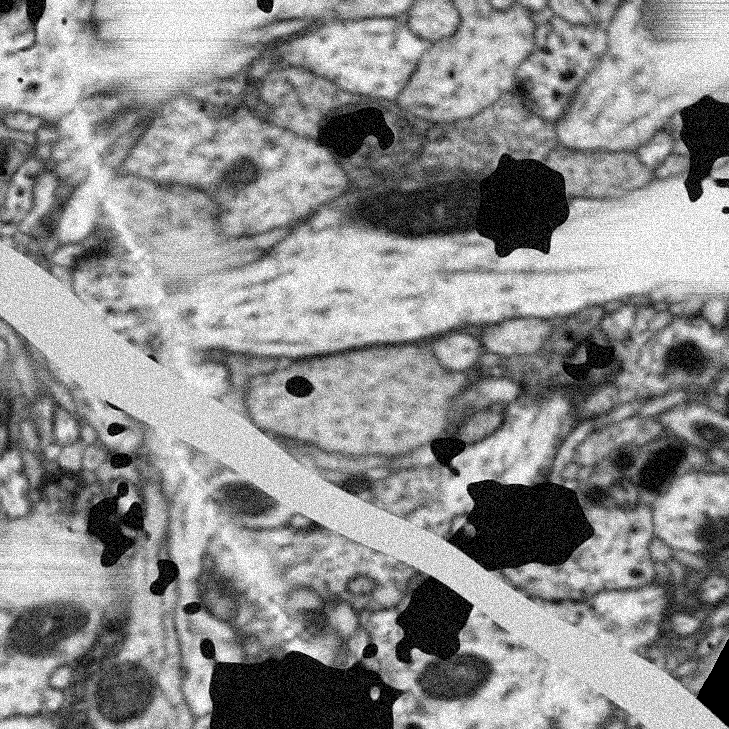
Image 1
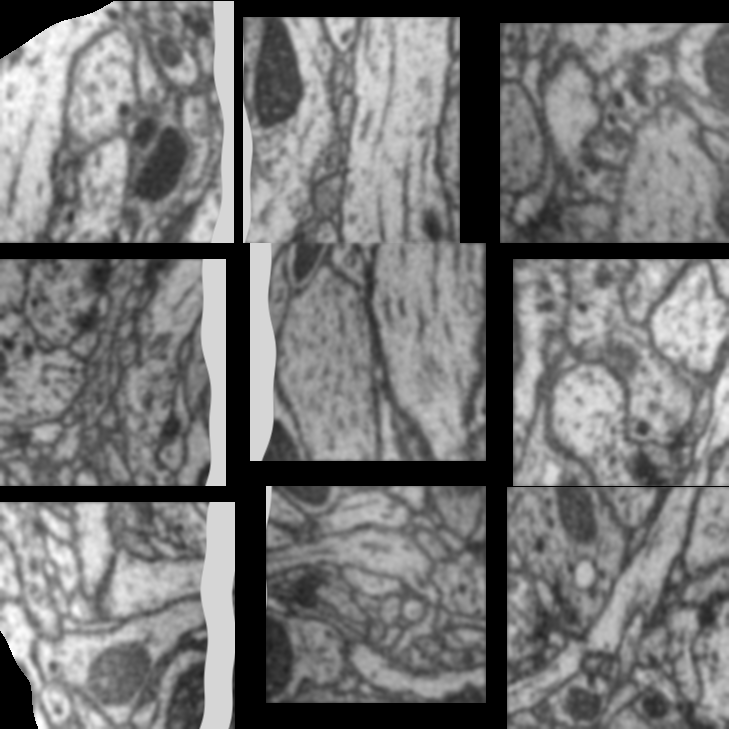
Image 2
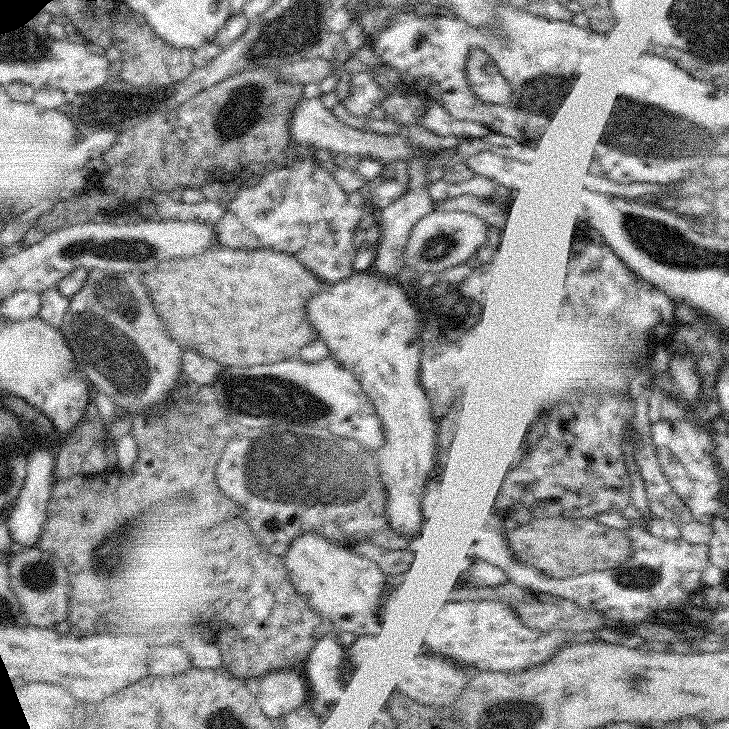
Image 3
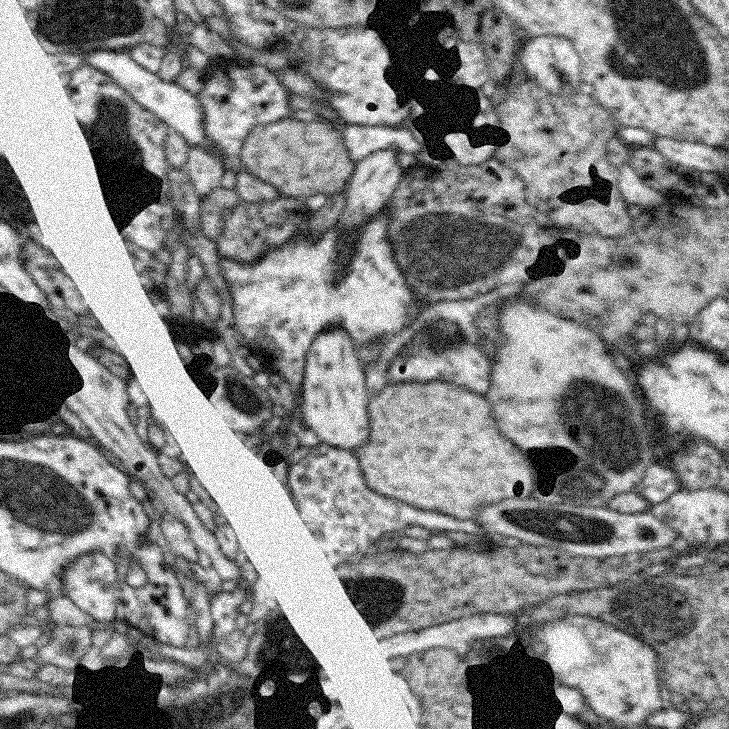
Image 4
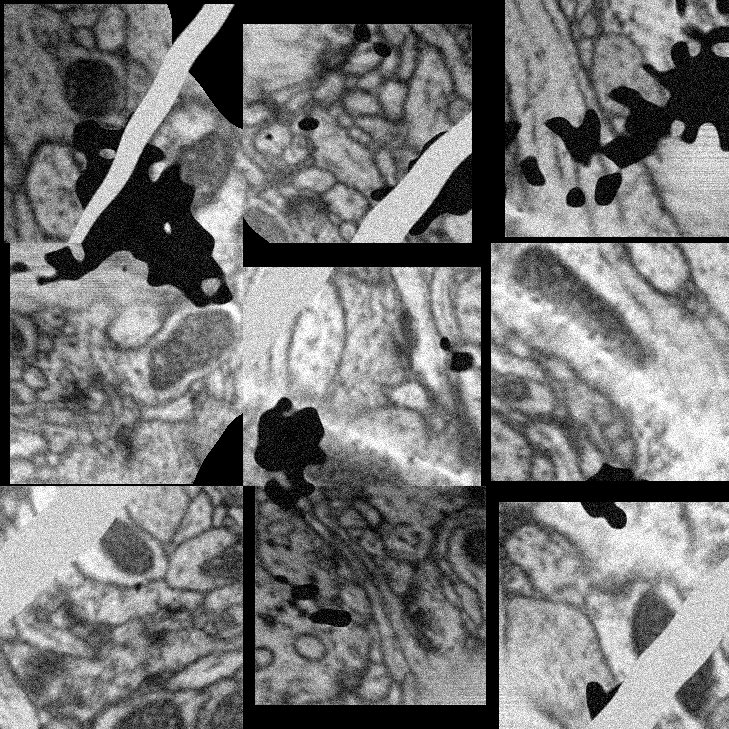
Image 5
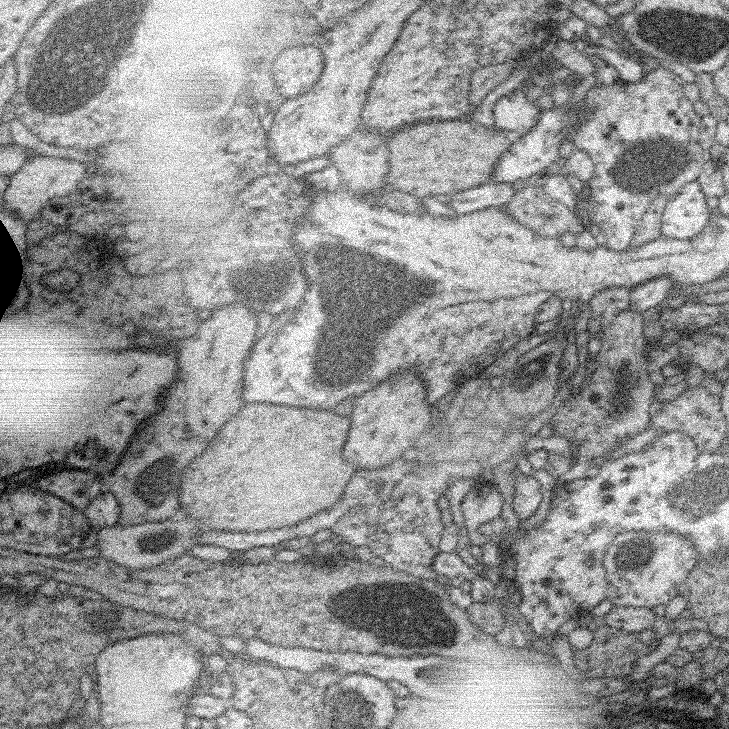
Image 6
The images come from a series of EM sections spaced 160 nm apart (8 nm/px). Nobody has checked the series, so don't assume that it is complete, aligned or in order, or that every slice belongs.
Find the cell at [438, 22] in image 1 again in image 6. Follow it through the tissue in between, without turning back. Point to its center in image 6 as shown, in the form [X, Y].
[296, 71]

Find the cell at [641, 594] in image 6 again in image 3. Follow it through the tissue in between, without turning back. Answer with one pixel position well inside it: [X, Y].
[476, 8]

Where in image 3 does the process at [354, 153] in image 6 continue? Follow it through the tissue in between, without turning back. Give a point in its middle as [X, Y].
[366, 324]

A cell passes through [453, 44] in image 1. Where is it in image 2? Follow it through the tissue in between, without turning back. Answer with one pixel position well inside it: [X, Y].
[680, 189]

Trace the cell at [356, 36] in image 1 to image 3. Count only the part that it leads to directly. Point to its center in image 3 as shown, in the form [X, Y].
[481, 632]

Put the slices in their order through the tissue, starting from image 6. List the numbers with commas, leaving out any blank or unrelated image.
6, 4, 3, 5, 2, 1

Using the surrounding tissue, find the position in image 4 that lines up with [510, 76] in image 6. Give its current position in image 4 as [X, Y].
[245, 73]

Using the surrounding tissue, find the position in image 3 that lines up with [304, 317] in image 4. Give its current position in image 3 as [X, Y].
[425, 366]

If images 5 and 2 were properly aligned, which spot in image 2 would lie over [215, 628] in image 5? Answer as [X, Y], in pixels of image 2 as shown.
[362, 615]

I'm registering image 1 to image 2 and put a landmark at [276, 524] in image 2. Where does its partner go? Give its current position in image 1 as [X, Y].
[195, 555]

